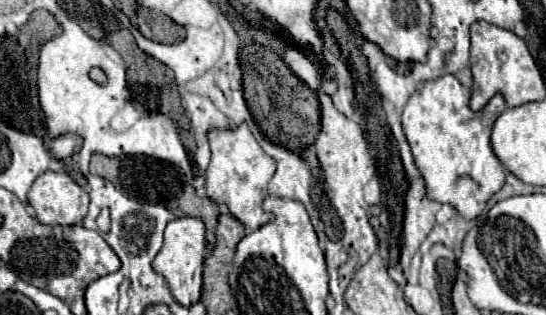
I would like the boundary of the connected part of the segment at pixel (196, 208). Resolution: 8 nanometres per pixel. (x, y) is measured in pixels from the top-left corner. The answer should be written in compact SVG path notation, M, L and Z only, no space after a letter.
M93 154L91 156L91 172L99 174L103 178L109 178L117 190L121 190L125 196L131 196L141 202L153 202L153 204L163 204L167 208L179 208L185 216L195 216L201 218L205 228L207 228L207 252L213 250L215 246L215 226L219 218L219 206L205 198L199 198L195 194L195 188L185 182L181 176L179 168L173 168L169 162L149 158L149 156L103 156L103 154Z

